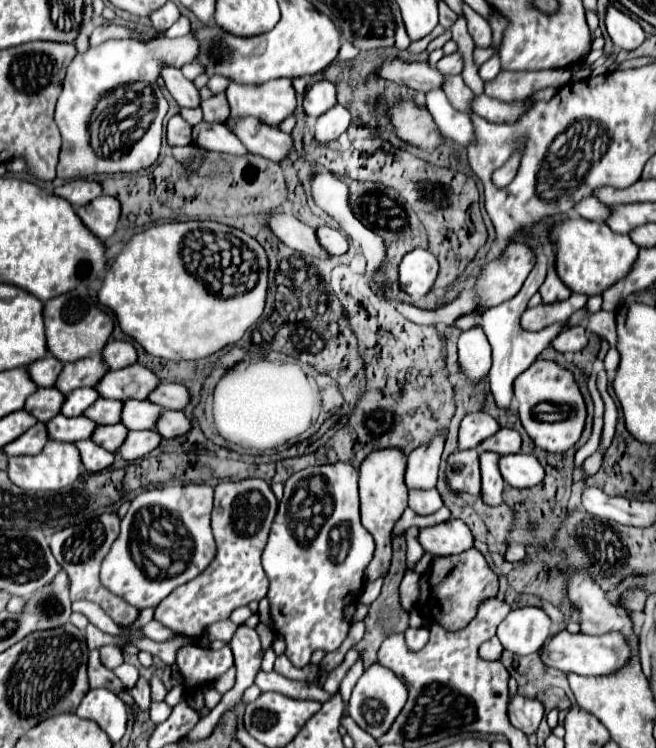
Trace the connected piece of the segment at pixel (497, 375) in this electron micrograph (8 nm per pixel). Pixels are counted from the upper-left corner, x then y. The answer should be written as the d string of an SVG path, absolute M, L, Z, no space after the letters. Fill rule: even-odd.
M529 237L529 239L527 239L527 245L529 245L531 251L535 253L535 259L537 259L537 261L535 261L535 267L533 267L533 271L529 273L527 281L523 283L519 295L515 295L511 301L507 301L507 303L503 303L503 305L499 305L499 307L495 307L495 309L485 311L483 315L477 315L477 317L475 317L475 315L463 315L461 319L457 321L457 327L459 327L459 329L481 327L481 329L485 331L491 347L493 347L493 367L491 367L491 371L489 371L489 383L491 383L491 395L493 395L495 405L497 405L499 409L509 409L509 407L511 407L511 403L513 403L513 381L515 381L515 377L517 377L519 373L523 373L523 371L527 369L527 365L531 365L531 363L539 357L539 353L551 343L551 339L557 337L557 333L563 331L563 329L569 325L569 321L561 321L559 325L551 325L551 327L541 329L541 331L537 331L537 333L529 333L529 331L525 331L525 329L519 329L519 327L521 327L521 325L519 325L519 319L521 319L521 315L525 309L527 309L529 300L533 297L535 285L541 285L541 283L545 281L547 269L549 269L549 261L547 261L547 257L545 257L545 253L543 253L541 241L535 239L535 237Z

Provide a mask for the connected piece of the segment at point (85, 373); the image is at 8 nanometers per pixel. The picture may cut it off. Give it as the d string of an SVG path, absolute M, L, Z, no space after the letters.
M99 355L85 357L75 363L65 363L61 375L57 377L55 387L59 387L63 395L69 395L77 387L93 387L105 373L107 367Z

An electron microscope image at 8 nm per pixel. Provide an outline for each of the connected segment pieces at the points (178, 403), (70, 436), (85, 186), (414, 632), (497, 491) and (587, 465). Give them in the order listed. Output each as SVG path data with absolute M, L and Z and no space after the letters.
M159 383L147 399L163 409L183 409L189 403L189 391L179 383Z
M61 413L55 415L51 421L45 423L47 425L47 435L49 439L55 441L69 441L75 443L79 439L89 439L91 433L95 431L95 423L91 423L91 419L87 419L85 415L78 417L63 417Z
M75 179L75 181L69 181L61 187L57 187L53 191L55 195L63 197L65 201L69 201L73 207L77 205L87 205L89 201L93 201L95 197L101 195L101 185L97 181L87 181L87 179Z
M409 627L405 639L407 639L407 647L409 647L411 651L419 651L419 649L425 647L425 643L427 643L427 639L429 639L429 631L423 629L423 627L419 627L419 629Z
M481 453L481 499L485 505L501 505L503 503L503 487L505 481L499 473L499 455L497 453Z
M595 451L591 456L589 456L583 463L583 467L585 470L584 481L586 481L589 477L593 476L601 467L603 461L603 457L598 451Z

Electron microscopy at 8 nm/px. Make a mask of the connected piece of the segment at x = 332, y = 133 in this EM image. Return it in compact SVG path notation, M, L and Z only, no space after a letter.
M335 105L331 107L327 113L323 113L317 123L315 123L315 139L319 143L327 143L327 141L333 141L337 139L343 131L347 131L351 123L351 113L341 107L341 105Z

